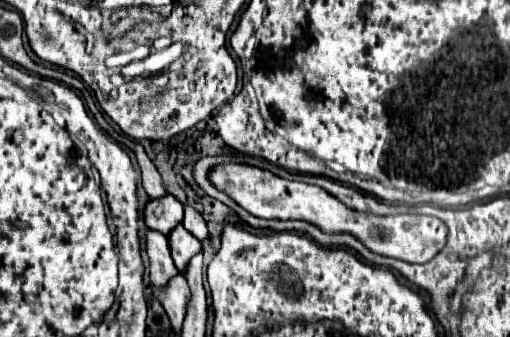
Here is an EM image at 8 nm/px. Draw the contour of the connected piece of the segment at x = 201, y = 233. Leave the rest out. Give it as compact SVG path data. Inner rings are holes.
M184 207L184 223L182 225L200 241L204 241L208 237L208 227L206 227L204 217L192 207Z

